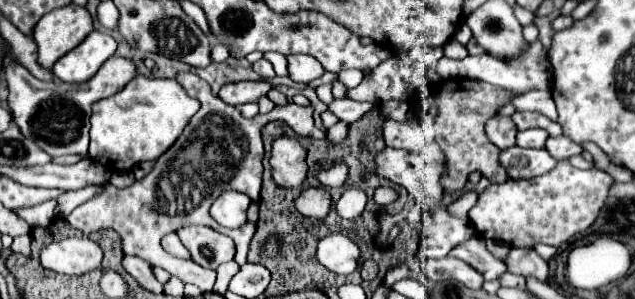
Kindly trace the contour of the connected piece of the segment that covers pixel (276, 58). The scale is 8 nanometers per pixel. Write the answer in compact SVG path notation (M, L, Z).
M265 53L263 57L271 61L275 73L277 73L279 77L285 77L285 75L287 75L287 57L285 57L285 55L281 55L281 53Z

